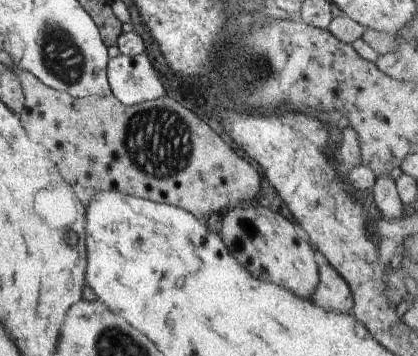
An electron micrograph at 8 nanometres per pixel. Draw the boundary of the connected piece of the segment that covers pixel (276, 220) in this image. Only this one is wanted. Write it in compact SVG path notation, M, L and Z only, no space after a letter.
M262 201L243 204L229 210L221 221L221 240L235 260L241 262L255 278L269 280L293 292L299 298L309 299L319 284L319 267L315 263L315 248L297 234L297 225L280 211L269 209Z

